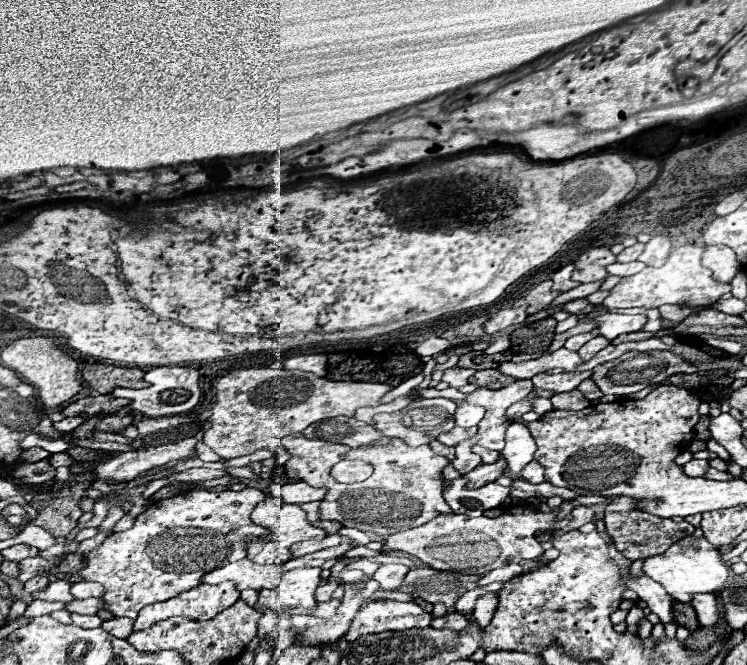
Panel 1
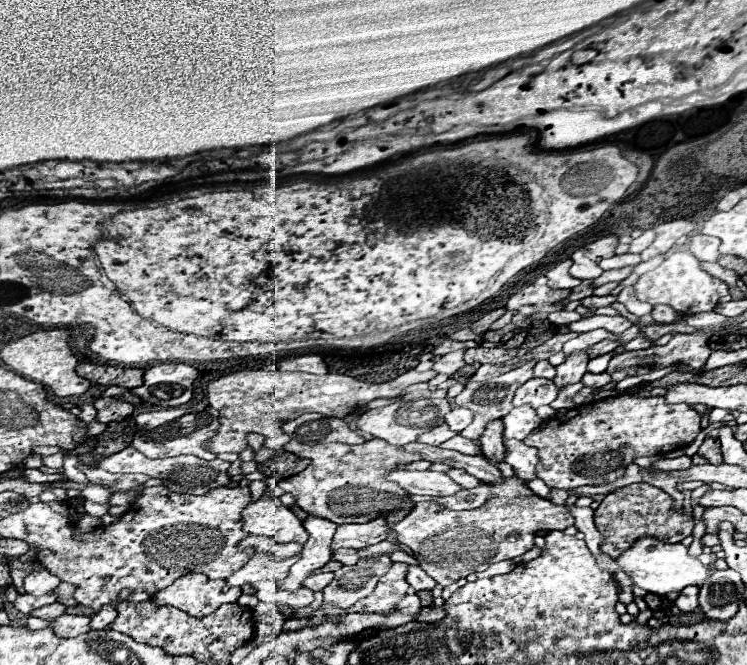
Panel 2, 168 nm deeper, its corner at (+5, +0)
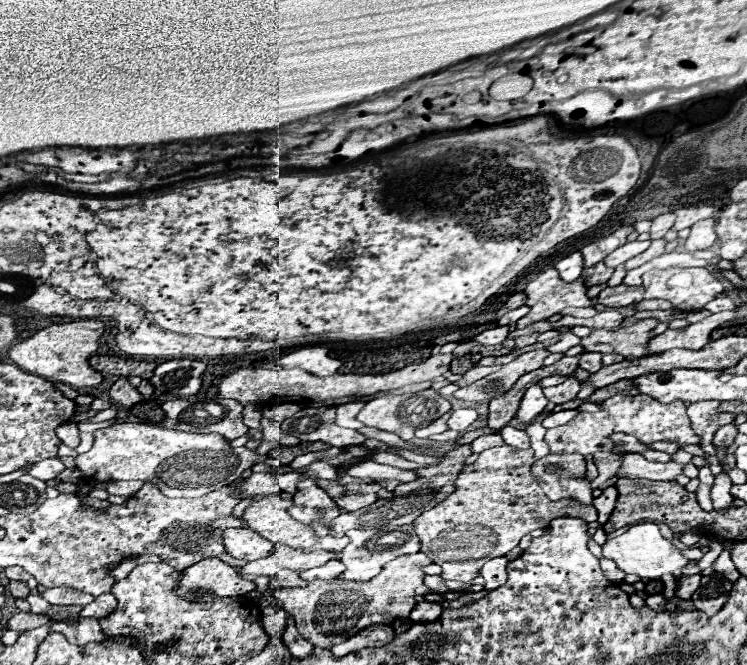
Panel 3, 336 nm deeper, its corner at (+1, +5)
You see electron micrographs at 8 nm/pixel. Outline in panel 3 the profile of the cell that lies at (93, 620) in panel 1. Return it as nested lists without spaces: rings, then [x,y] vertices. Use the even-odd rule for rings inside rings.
[[[81,618],[81,624],[77,624],[77,628],[65,628],[65,622],[55,622],[53,630],[65,634],[67,640],[71,640],[75,646],[81,646],[81,648],[89,642],[105,640],[105,634],[103,634],[99,622],[93,618]]]

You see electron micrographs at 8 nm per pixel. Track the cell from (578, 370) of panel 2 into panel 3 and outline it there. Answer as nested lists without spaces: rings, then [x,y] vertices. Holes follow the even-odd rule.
[[[569,376],[569,380],[565,380],[563,384],[553,386],[553,388],[545,388],[543,392],[545,392],[545,396],[547,396],[549,402],[553,402],[553,404],[565,404],[565,402],[577,398],[579,388],[581,388],[579,380],[573,378],[573,376]]]

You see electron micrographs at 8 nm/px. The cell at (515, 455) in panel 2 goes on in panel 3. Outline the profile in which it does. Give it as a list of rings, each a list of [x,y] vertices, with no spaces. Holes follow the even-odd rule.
[[[505,426],[499,434],[503,436],[505,444],[509,444],[509,446],[515,446],[515,448],[527,448],[529,446],[529,436],[525,434],[525,430],[519,430],[519,428],[513,428],[513,426]]]

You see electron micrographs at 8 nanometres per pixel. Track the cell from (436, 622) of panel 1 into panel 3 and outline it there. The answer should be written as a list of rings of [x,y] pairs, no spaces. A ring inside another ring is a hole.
[[[419,602],[411,612],[411,620],[413,622],[435,622],[441,616],[441,612],[443,612],[443,608],[439,604]]]

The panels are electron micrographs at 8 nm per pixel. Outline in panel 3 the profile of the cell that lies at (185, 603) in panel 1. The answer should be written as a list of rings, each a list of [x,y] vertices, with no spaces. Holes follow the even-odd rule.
[[[207,558],[183,572],[177,594],[193,600],[193,590],[209,590],[215,596],[243,596],[255,590],[255,582],[241,578],[233,566],[219,558]]]

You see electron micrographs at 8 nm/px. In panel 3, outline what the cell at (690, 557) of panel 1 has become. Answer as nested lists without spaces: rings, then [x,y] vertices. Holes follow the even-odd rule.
[[[653,522],[635,524],[627,528],[623,534],[607,538],[607,542],[603,544],[603,556],[613,560],[617,568],[623,570],[625,574],[637,574],[639,578],[649,578],[649,580],[659,580],[663,574],[675,574],[689,564],[689,560],[669,540],[661,536],[659,526]]]

